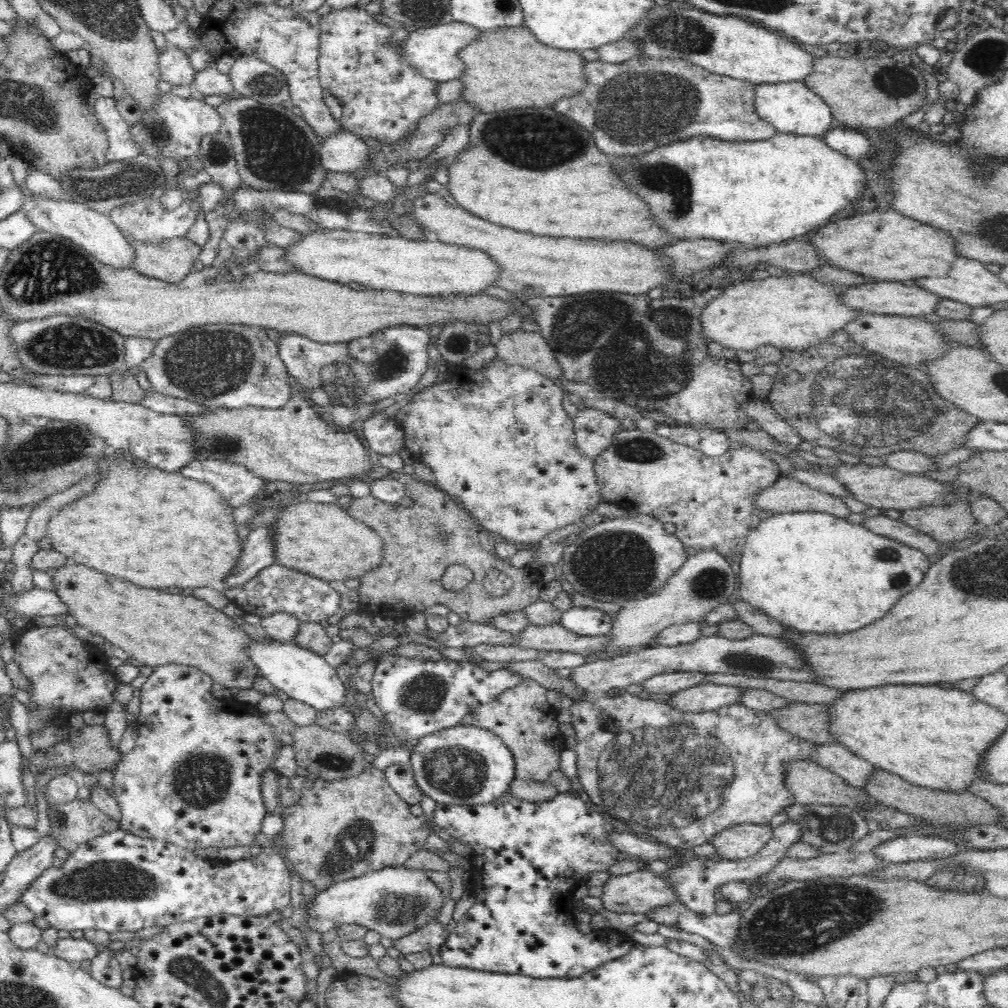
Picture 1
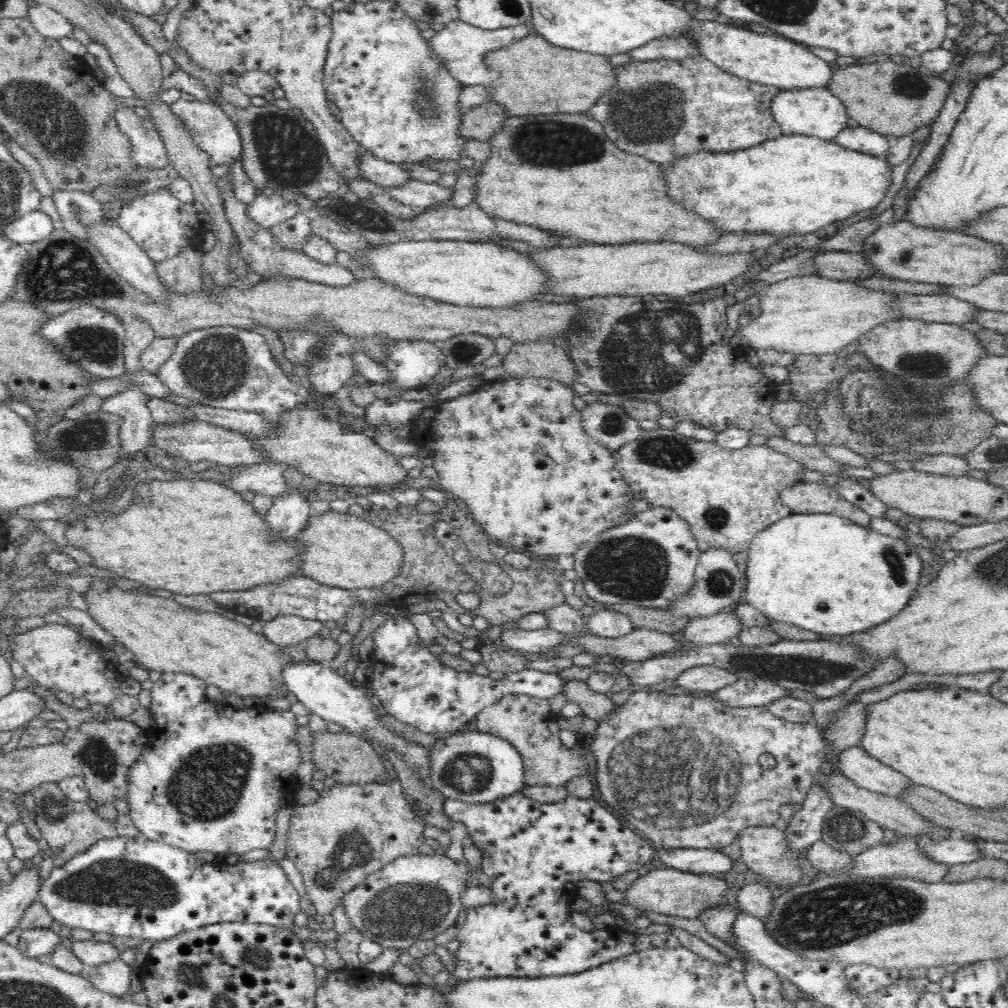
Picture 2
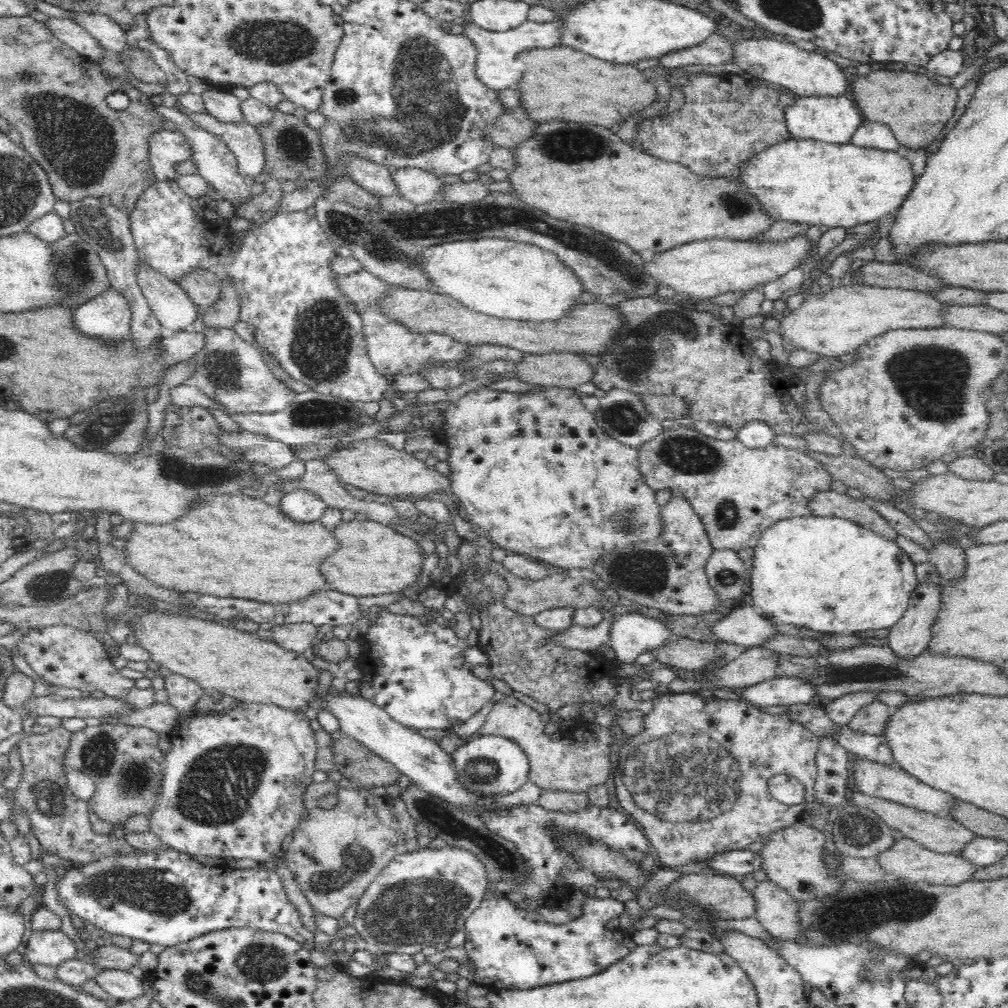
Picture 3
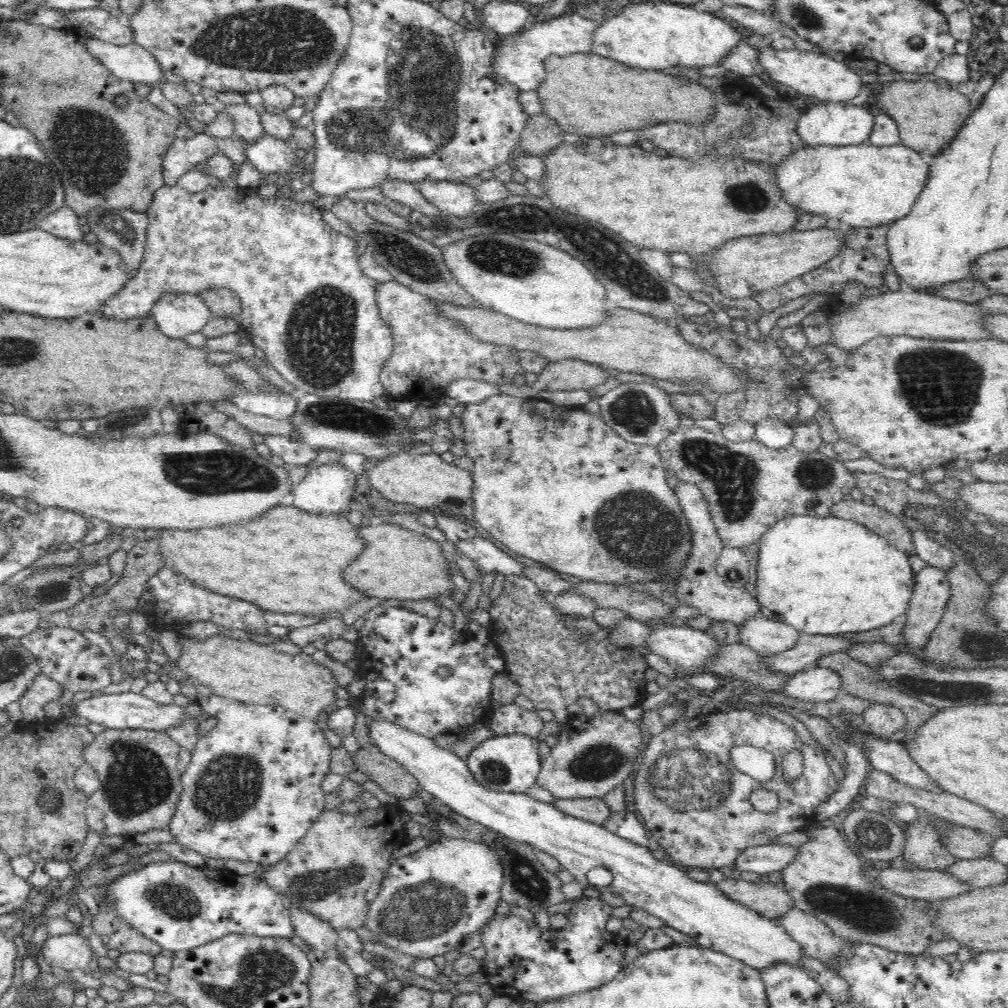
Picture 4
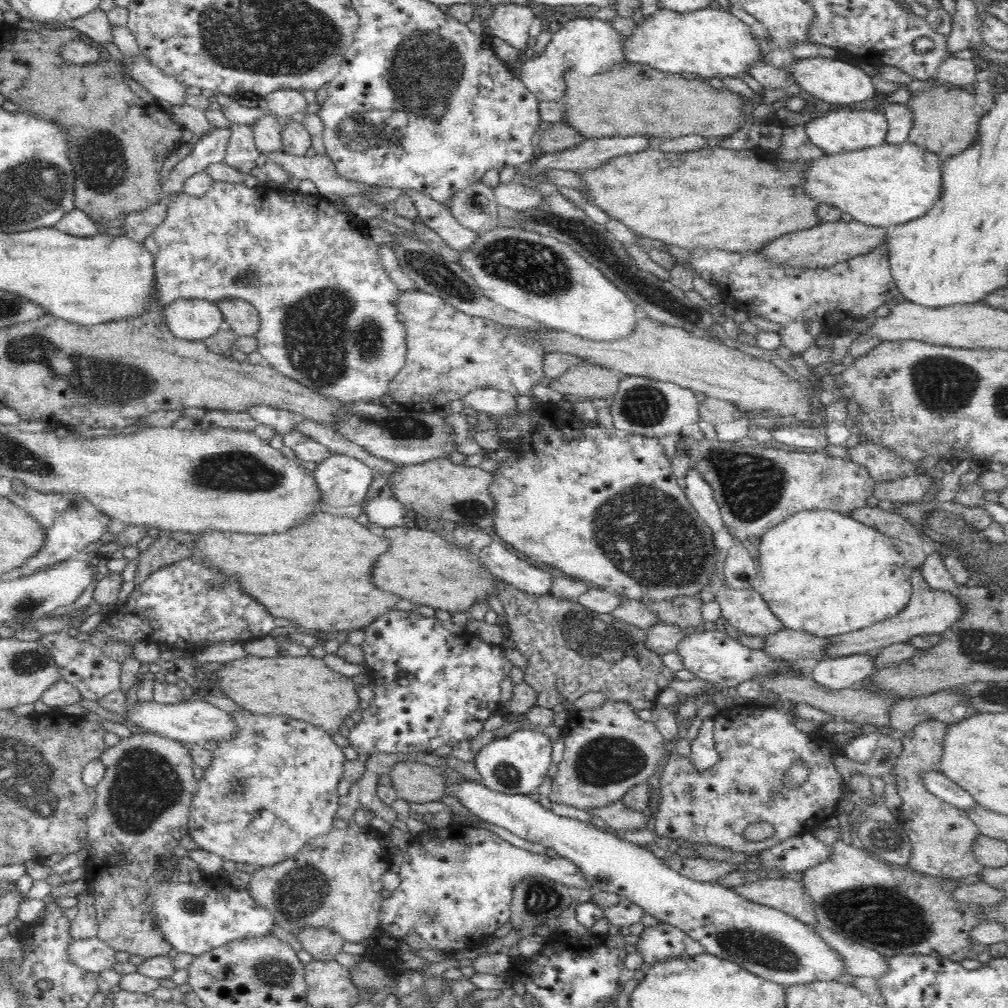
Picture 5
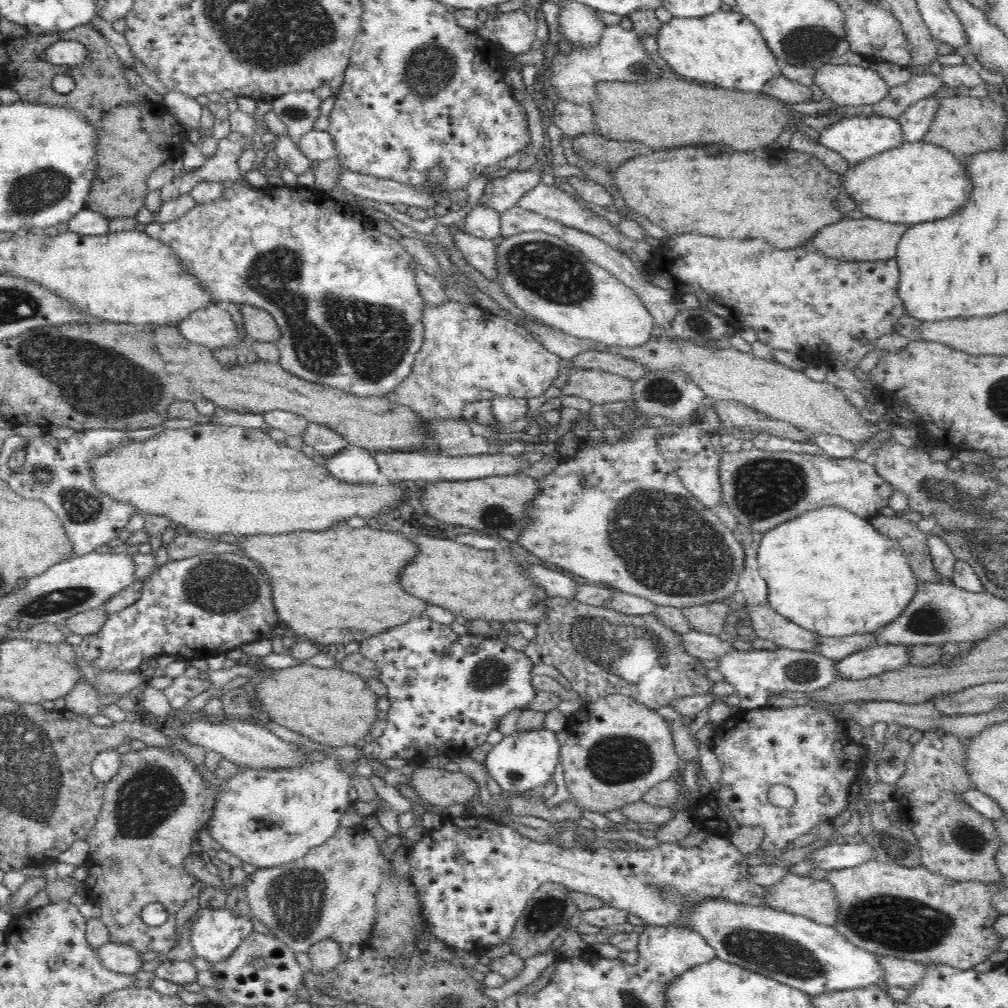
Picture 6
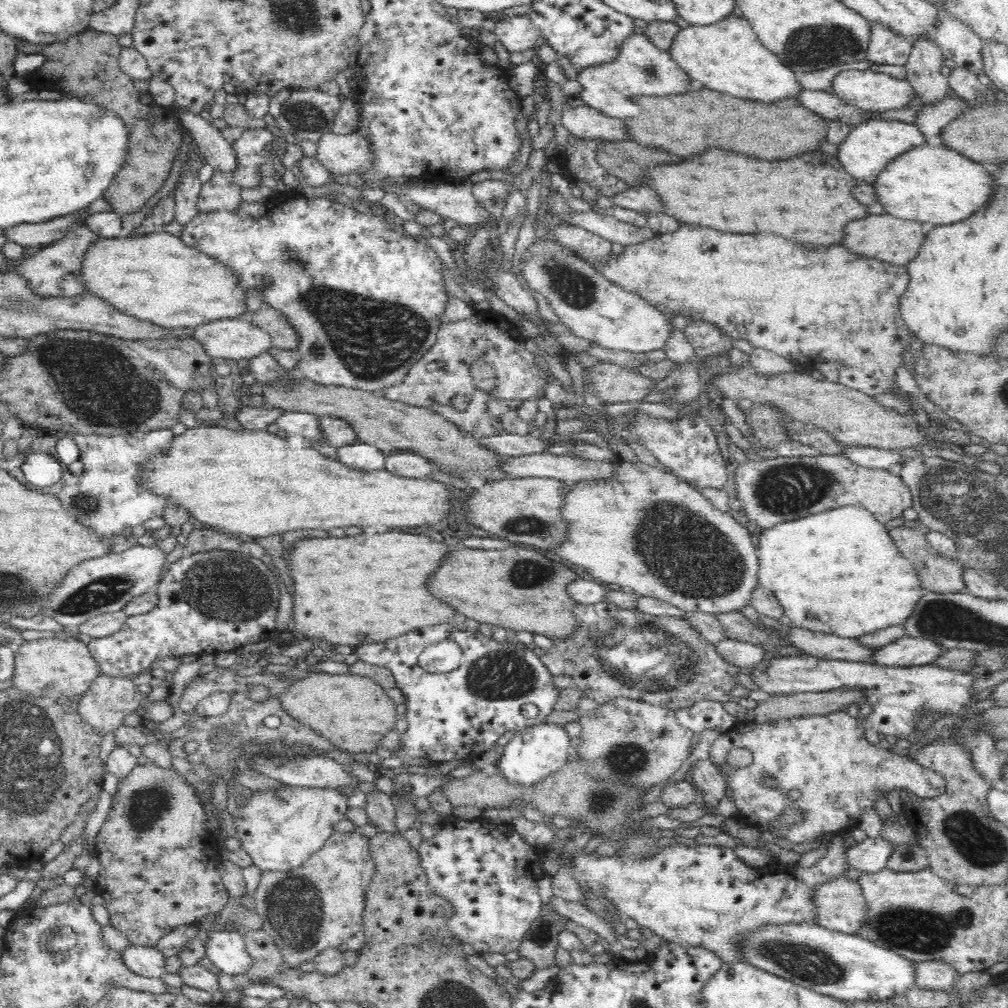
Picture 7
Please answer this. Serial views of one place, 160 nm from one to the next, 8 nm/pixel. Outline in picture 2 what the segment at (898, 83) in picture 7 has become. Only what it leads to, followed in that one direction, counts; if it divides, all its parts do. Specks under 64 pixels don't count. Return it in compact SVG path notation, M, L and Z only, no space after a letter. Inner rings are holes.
M713 20L697 21L697 26L684 38L693 38L699 44L700 54L729 74L760 84L777 86L783 90L819 89L832 83L835 64L818 58L804 45L779 35L757 34L742 27L720 24ZM697 26L703 29L700 33L694 33Z

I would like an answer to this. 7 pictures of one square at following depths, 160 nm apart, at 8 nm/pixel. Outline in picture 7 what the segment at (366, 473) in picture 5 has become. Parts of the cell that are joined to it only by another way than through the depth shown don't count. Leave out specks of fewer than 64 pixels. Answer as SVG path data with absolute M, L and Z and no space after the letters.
M354 442L337 448L338 461L358 470L380 470L386 466L386 454L368 443Z

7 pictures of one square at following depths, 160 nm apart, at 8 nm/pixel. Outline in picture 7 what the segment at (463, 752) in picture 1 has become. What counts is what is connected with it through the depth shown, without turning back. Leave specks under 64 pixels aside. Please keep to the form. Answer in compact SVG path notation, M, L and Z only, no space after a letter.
M540 723L534 724L522 732L515 733L506 744L504 752L498 760L495 769L506 775L512 782L519 782L522 785L531 785L540 782L549 774L556 772L564 766L570 756L570 734L564 725Z

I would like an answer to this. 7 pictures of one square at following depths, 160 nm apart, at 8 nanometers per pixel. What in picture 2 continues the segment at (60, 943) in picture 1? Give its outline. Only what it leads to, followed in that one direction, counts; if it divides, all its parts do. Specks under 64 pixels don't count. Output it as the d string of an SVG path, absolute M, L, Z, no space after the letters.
M94 939L73 940L70 950L85 967L103 966L121 959L121 953L111 942L101 942Z

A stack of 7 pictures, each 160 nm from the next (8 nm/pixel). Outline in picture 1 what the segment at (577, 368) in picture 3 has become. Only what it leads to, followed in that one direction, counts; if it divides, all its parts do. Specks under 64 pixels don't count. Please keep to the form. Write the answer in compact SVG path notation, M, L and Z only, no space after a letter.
M519 329L502 336L495 346L504 364L535 370L555 382L562 380L564 369L540 332Z

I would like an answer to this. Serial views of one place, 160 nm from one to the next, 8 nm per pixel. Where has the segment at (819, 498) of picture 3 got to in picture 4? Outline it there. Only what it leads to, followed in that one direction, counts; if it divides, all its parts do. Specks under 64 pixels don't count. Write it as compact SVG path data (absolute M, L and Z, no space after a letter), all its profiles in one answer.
M848 498L847 501L834 507L831 516L863 524L908 557L917 555L917 539L910 531L910 527L900 518L875 504L868 506L862 501L858 502Z

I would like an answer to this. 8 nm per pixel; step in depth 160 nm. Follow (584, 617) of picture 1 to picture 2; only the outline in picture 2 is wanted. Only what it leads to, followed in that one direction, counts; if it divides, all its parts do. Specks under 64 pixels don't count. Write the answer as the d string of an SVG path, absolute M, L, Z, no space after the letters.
M597 610L593 615L587 616L587 624L592 634L602 638L622 638L639 630L626 614L614 610Z

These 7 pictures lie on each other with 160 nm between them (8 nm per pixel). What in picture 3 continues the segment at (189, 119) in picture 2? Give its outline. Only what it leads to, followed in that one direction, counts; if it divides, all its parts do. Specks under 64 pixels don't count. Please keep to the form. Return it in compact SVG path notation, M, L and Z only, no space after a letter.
M208 111L206 114L186 115L202 130L216 134L236 155L238 171L243 175L260 176L266 170L266 148L264 138L254 125L246 122L243 124L228 124L214 118Z

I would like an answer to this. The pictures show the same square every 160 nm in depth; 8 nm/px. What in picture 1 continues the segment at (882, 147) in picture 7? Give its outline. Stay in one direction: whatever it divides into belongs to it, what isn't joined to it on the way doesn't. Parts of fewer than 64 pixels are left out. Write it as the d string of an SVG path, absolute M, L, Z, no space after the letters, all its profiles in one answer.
M788 82L756 85L756 110L760 118L774 125L777 133L823 138L832 128L832 107L806 83Z

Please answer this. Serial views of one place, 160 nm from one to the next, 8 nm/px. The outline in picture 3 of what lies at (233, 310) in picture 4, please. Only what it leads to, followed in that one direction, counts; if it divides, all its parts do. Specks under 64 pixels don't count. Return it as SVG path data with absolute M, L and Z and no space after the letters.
M198 271L192 272L190 277L184 278L179 284L197 305L209 307L220 300L223 281L214 274Z

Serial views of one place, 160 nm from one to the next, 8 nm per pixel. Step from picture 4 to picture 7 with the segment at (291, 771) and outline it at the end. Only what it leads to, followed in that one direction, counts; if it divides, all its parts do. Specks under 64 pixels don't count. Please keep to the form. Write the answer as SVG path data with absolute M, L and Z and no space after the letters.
M289 786L276 790L276 792L252 791L250 796L243 796L246 804L238 804L232 816L236 828L236 838L240 841L241 848L250 853L254 865L263 871L288 871L300 868L316 854L334 832L334 826L346 817L349 805L348 797L337 790L318 790L317 788L298 788Z

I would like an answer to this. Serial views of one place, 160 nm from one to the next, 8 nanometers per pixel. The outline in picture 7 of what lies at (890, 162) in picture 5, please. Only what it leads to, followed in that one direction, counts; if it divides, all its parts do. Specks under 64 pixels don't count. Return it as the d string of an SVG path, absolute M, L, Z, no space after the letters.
M938 142L918 146L895 158L873 184L876 185L878 202L886 212L900 218L919 220L929 228L968 220L972 214L986 208L994 200L998 190L998 181L994 180L994 175L990 176L984 166Z

